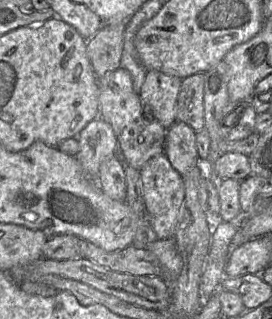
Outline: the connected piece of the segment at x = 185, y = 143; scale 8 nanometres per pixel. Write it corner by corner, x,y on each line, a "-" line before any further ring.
176,121
167,129
164,152
180,175
193,166
201,165
195,135
193,129
181,121

